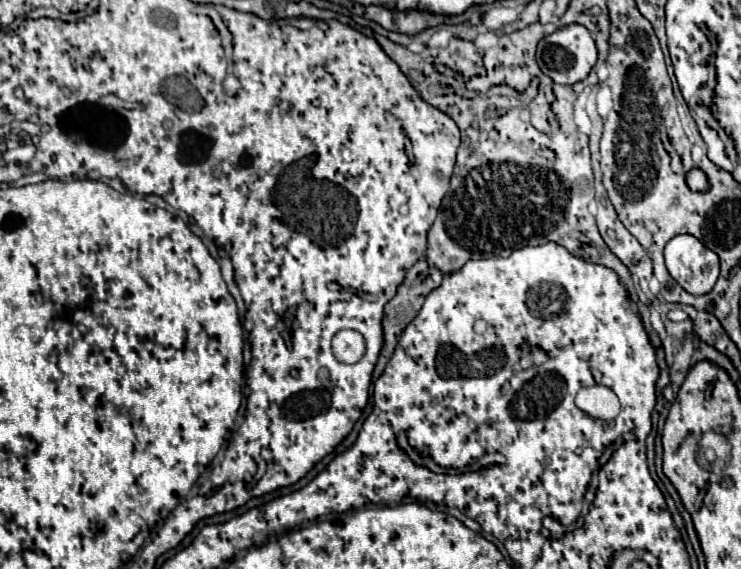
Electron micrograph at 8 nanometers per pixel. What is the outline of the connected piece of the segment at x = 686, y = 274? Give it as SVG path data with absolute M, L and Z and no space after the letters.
M683 234L675 236L665 246L665 264L669 274L691 294L705 292L707 278L707 250L697 238Z

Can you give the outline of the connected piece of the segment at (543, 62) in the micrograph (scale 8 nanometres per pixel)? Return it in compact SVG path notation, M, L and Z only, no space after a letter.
M567 24L553 34L547 34L539 46L537 46L537 64L543 74L547 74L557 84L575 84L583 78L587 78L589 70L597 62L597 48L595 42L585 26L579 24Z

